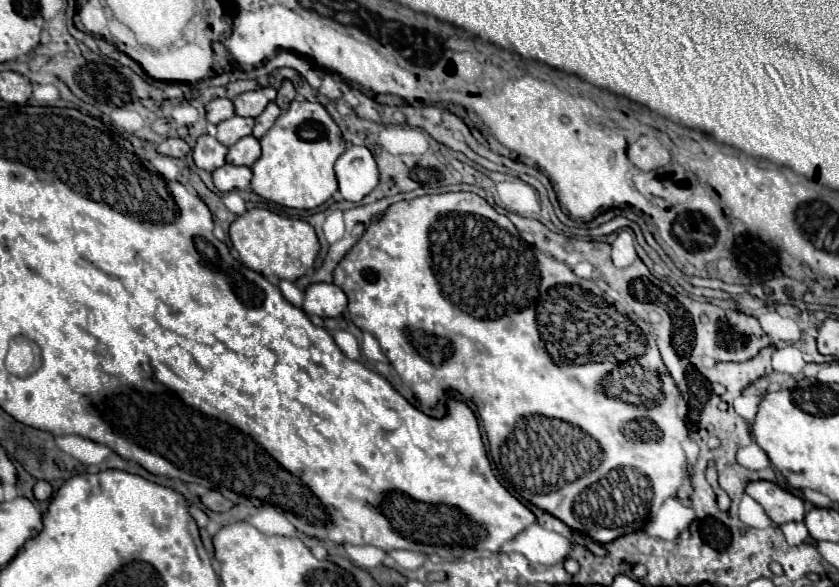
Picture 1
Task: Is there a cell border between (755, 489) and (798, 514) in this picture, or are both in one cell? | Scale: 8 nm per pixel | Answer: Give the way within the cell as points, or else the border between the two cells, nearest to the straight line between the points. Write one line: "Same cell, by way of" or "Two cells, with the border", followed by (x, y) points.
Same cell, by way of (780, 501)

